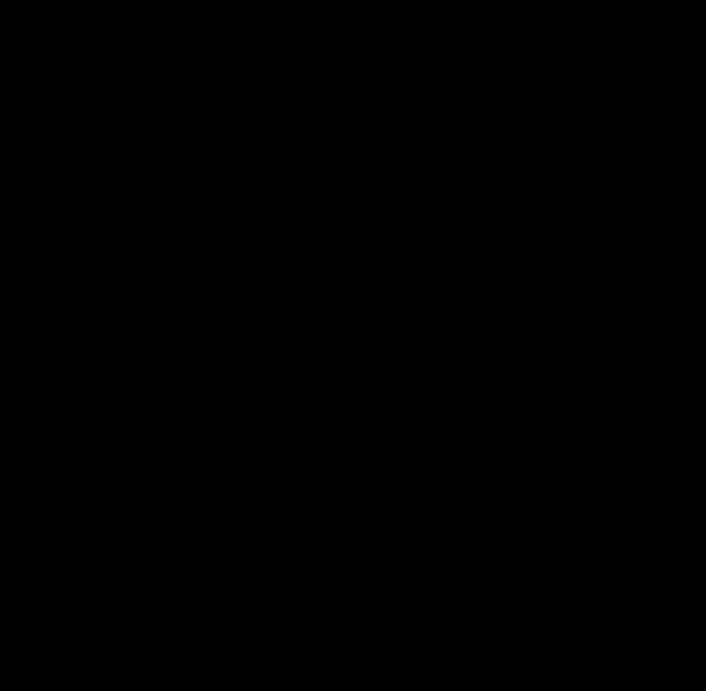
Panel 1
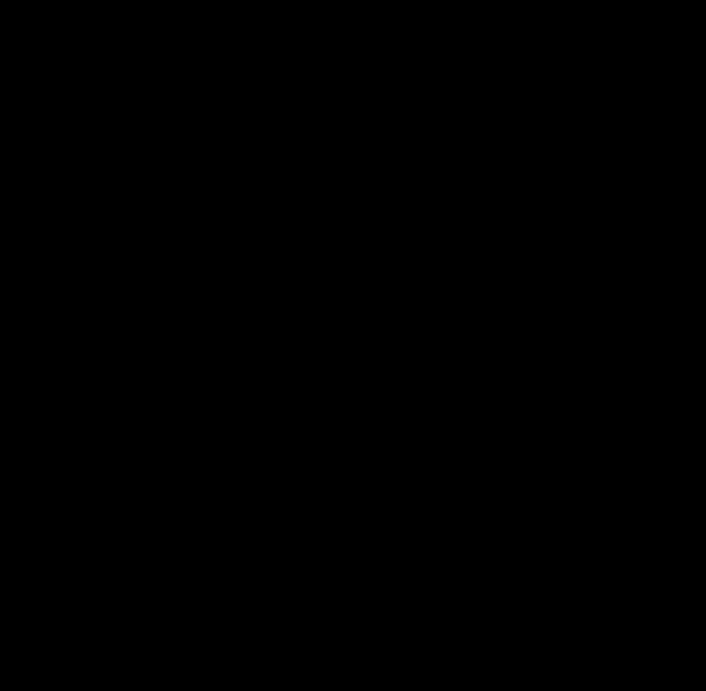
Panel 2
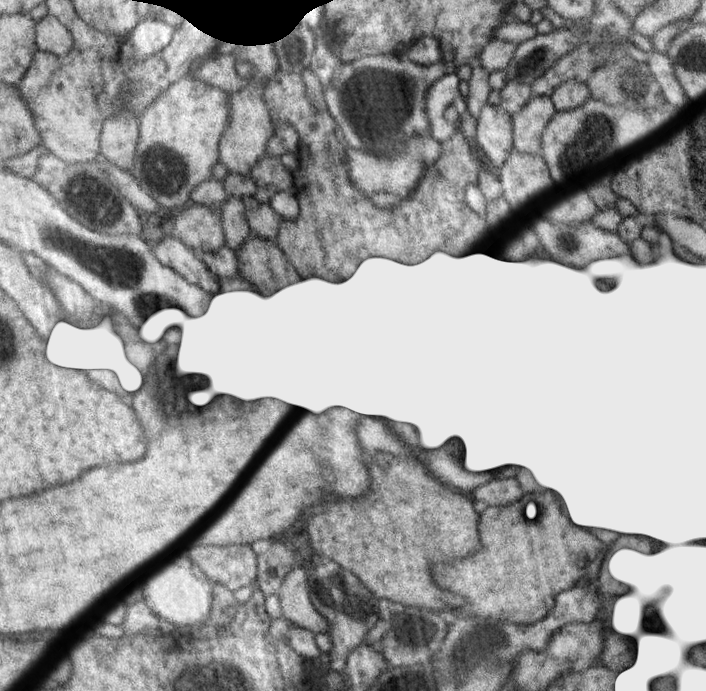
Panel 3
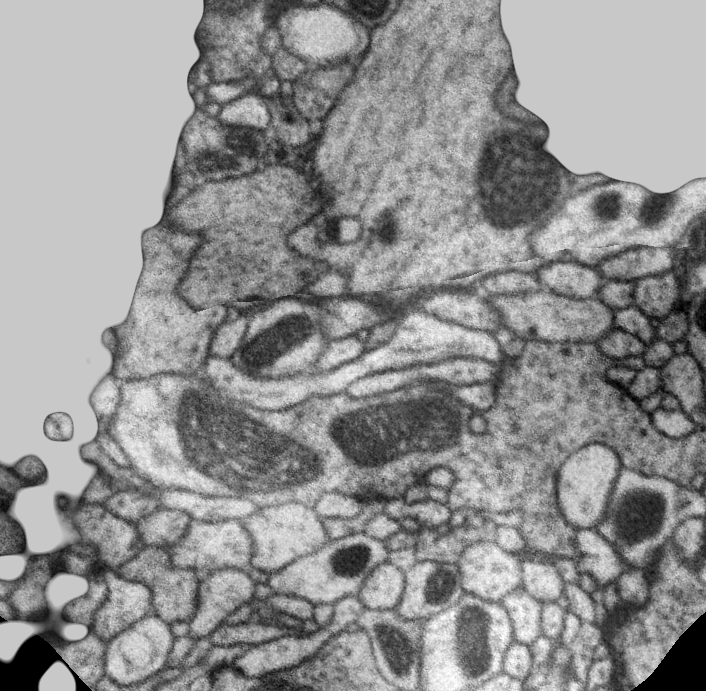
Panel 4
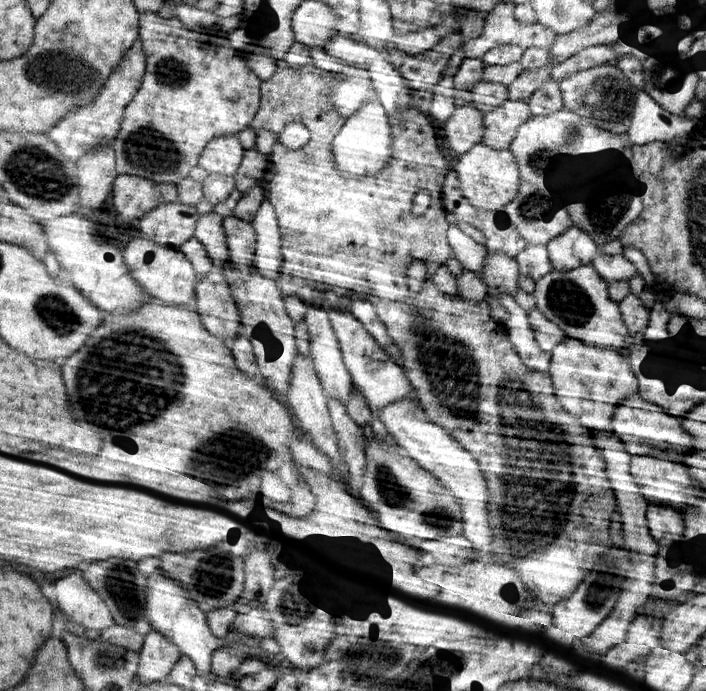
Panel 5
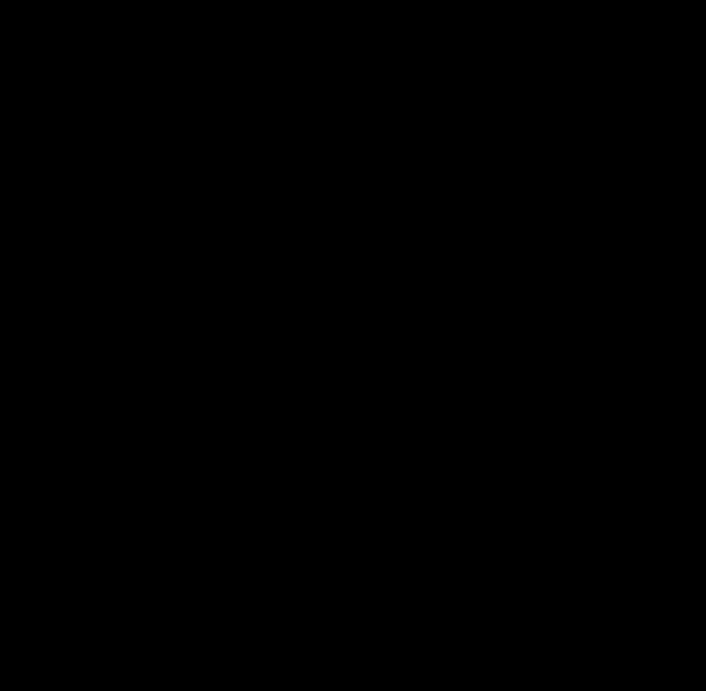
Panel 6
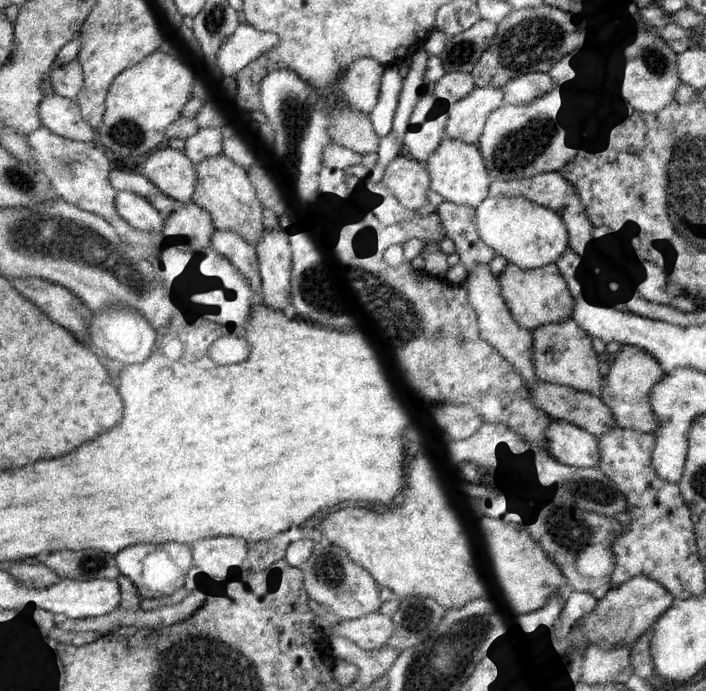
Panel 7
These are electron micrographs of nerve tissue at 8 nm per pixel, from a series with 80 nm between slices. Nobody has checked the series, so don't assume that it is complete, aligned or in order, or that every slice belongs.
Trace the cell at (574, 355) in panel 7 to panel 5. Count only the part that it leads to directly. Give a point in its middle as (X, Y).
(645, 430)

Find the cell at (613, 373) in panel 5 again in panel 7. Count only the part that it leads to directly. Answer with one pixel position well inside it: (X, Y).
(538, 298)

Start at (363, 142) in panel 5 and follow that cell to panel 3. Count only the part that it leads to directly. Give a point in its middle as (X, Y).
(400, 175)

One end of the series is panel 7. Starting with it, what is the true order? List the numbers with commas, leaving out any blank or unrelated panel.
7, 3, 4, 5

